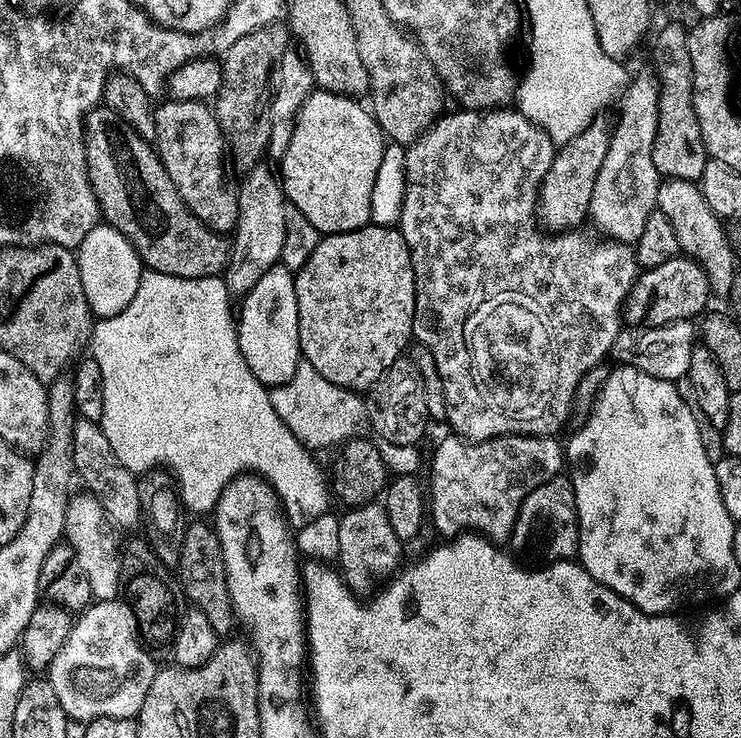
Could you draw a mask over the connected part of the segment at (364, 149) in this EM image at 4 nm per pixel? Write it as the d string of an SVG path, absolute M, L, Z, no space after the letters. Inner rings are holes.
M313 90L298 110L292 124L290 146L278 162L279 179L287 203L294 205L322 234L353 232L364 227L370 220L370 194L373 193L374 178L381 165L386 137L371 111L359 104L359 99L342 92Z

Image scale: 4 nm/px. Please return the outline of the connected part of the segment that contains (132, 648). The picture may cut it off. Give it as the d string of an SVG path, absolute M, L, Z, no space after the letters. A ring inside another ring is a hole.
M123 599L97 600L75 617L62 650L46 669L46 678L62 702L69 721L87 722L98 718L139 717L142 702L158 671L137 630L132 607Z

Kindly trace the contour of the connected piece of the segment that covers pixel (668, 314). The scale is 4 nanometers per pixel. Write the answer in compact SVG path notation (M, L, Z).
M681 254L660 266L645 268L637 275L625 304L624 316L629 325L657 328L699 317L709 307L708 299L713 296L706 270L698 261Z

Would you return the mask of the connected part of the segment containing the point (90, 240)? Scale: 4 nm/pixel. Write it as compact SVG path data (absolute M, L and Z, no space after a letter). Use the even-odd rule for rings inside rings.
M101 222L86 234L76 249L76 261L82 279L82 288L92 313L99 319L121 313L134 298L144 273L143 260L134 246L118 229Z

